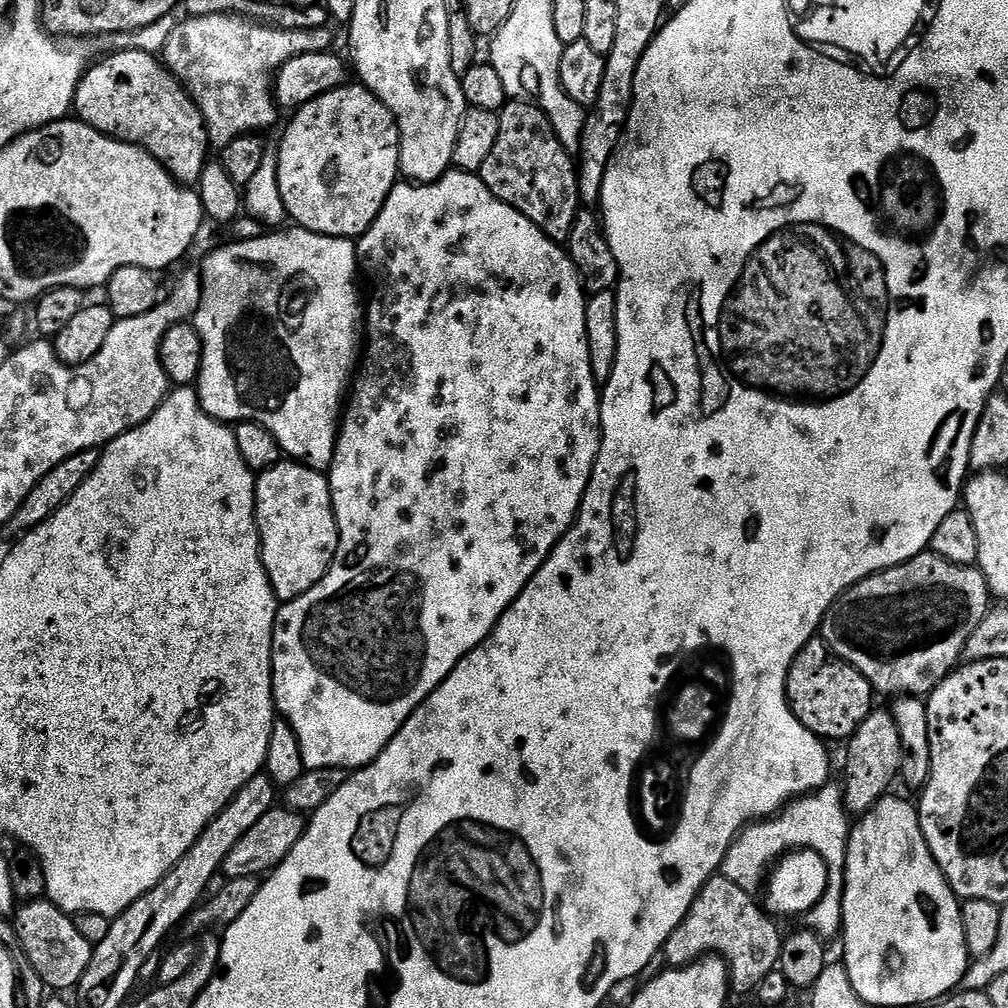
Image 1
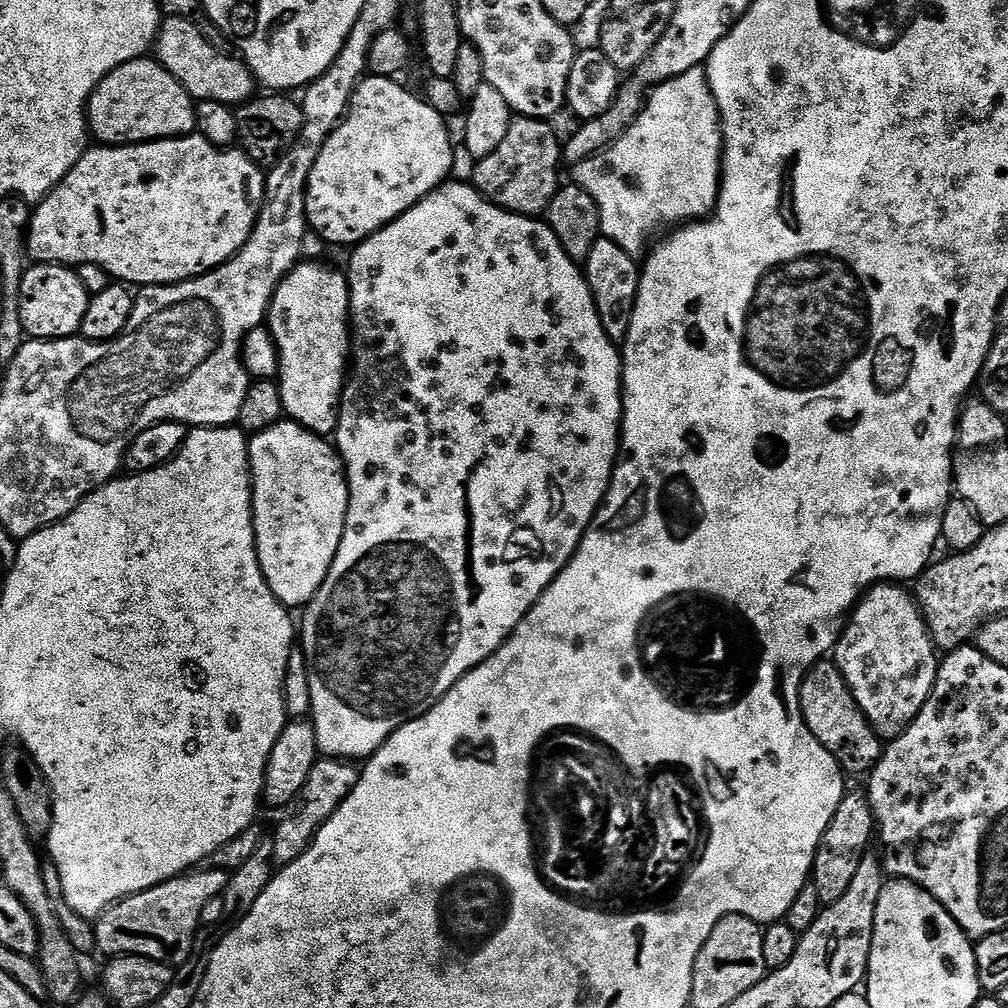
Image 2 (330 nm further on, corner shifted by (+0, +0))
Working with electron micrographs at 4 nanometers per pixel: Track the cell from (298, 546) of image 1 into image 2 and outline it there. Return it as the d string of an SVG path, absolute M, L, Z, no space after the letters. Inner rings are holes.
M287 418L249 439L248 460L252 464L252 521L260 569L270 590L285 608L303 609L318 594L322 582L326 582L326 574L342 542L348 513L348 475L344 472L344 461L325 437Z

